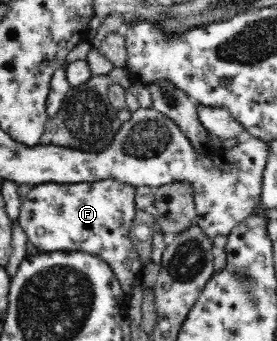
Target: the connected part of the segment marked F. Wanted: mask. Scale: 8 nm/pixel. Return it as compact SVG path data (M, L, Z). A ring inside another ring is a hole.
M112 179L75 184L42 183L33 186L26 195L26 199L21 201L18 220L28 241L37 247L39 252L85 251L99 255L114 270L122 284L123 291L129 298L132 296L130 287L139 285L142 277L142 266L138 262L138 252L128 237L130 225L132 225L136 213L134 195L134 186Z

